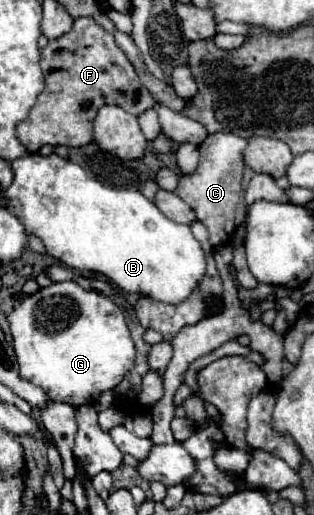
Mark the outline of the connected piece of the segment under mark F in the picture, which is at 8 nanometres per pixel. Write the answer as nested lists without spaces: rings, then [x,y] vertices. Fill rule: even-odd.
[[[76,18],[72,30],[50,40],[40,56],[46,86],[32,106],[28,120],[18,126],[18,138],[30,152],[38,152],[44,144],[84,146],[92,142],[94,118],[106,104],[122,106],[134,116],[140,116],[158,104],[140,82],[126,54],[116,46],[114,36],[100,28],[92,18]]]

